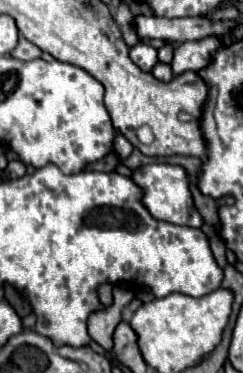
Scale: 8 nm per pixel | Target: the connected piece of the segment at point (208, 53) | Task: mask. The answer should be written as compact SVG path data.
M208 37L204 41L186 41L178 45L174 51L174 61L172 61L172 71L174 75L180 75L184 71L200 71L206 69L212 55L222 47L222 41L216 37Z

